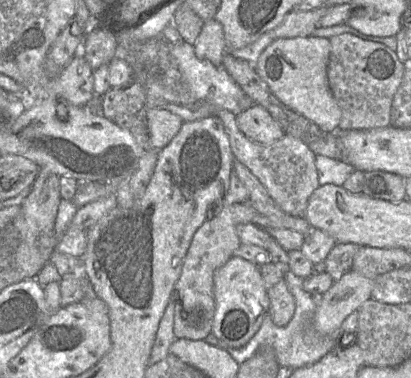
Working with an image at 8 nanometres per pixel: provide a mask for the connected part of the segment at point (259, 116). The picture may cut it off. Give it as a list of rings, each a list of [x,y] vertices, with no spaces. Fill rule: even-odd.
[[[258,104],[236,115],[236,121],[243,134],[258,144],[271,144],[285,135],[281,125]]]

